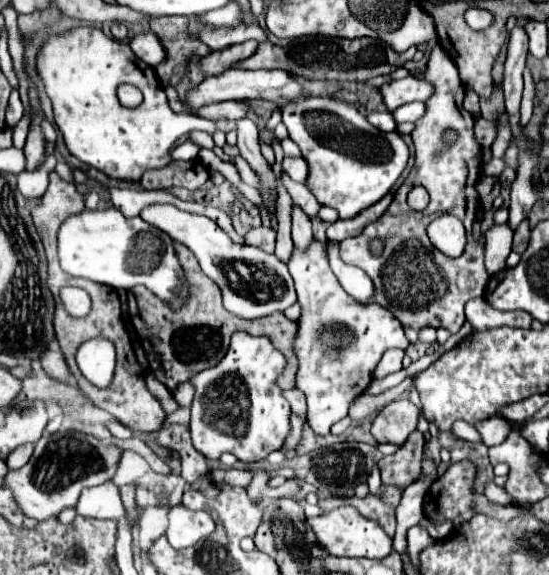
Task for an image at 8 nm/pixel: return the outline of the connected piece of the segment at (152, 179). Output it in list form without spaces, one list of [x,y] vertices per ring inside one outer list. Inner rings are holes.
[[[199,159],[193,161],[173,161],[161,171],[147,171],[141,179],[145,189],[167,189],[167,187],[185,187],[189,191],[199,189],[209,179],[209,171]]]

